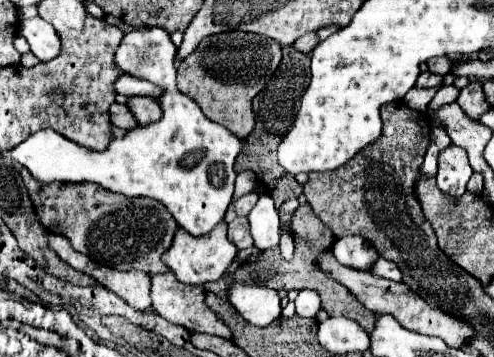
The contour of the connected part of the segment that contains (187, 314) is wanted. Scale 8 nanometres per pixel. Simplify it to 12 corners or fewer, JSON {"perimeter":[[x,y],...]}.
{"perimeter":[[153,275],[151,309],[191,333],[231,339],[203,287]]}

